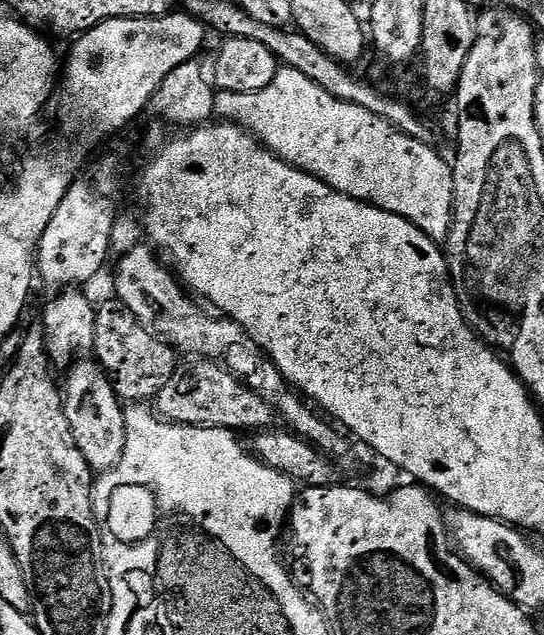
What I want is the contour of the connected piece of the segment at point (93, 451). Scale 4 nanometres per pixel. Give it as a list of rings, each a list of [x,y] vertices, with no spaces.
[[[86,356],[75,361],[69,367],[68,373],[70,375],[66,378],[66,386],[64,382],[64,405],[68,416],[68,428],[72,428],[76,448],[84,452],[84,460],[88,460],[91,470],[113,470],[128,450],[127,411],[122,411],[123,403],[112,388],[109,376],[93,357]]]

